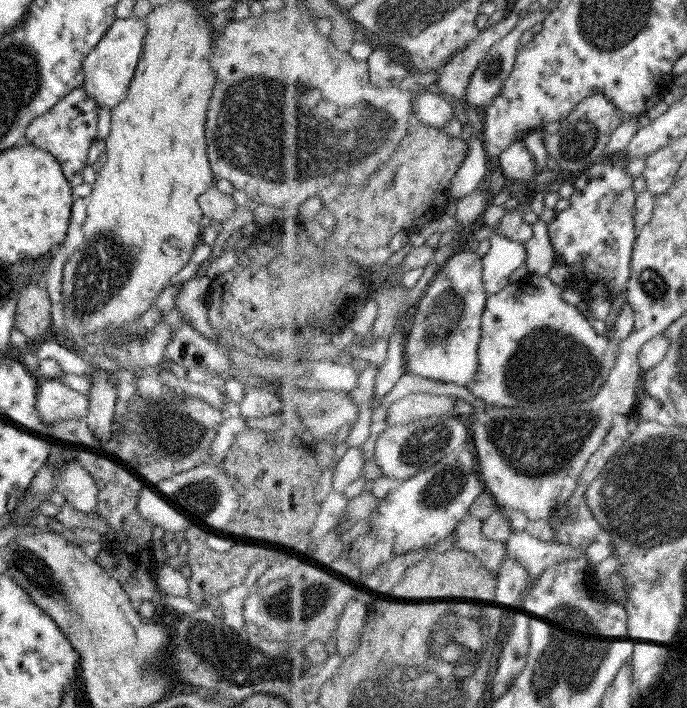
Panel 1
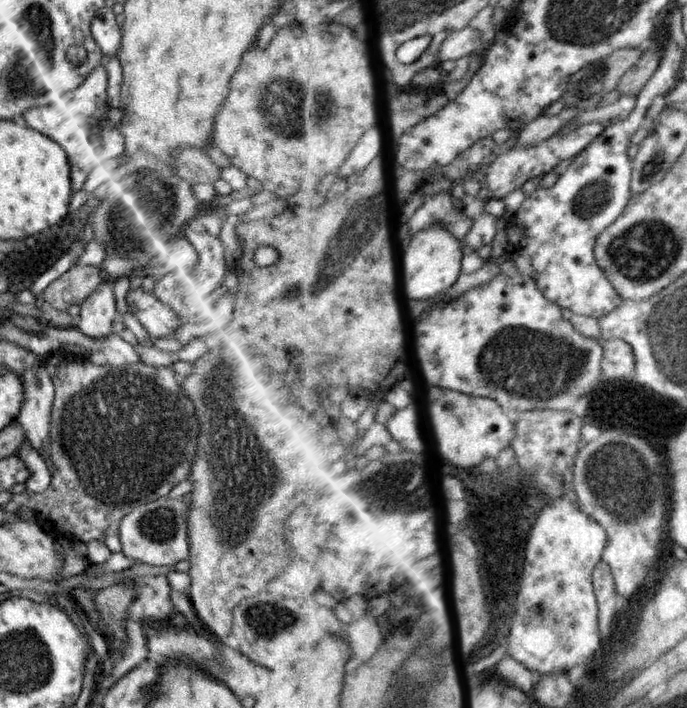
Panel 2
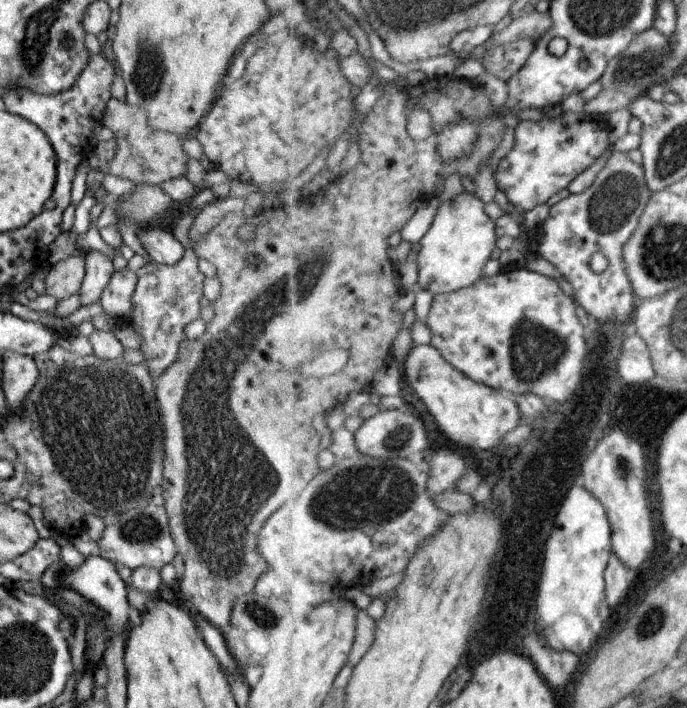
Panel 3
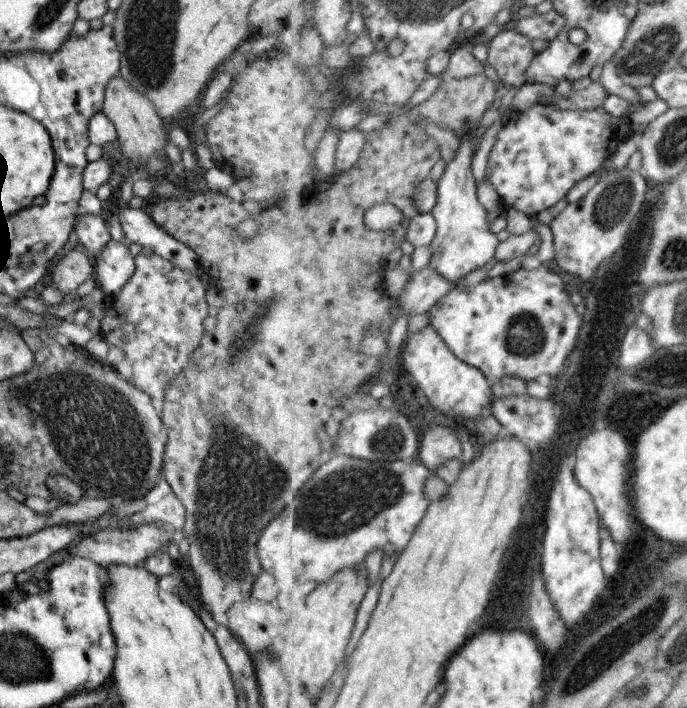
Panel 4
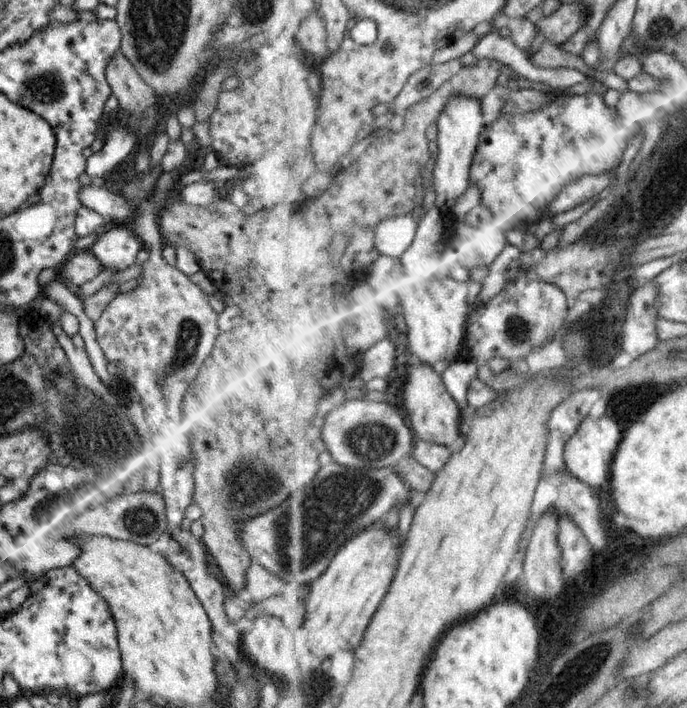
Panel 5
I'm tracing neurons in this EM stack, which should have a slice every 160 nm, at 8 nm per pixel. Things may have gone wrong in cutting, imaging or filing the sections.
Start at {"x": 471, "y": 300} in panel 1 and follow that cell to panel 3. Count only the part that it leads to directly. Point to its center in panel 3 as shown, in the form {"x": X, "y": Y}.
{"x": 454, "y": 255}

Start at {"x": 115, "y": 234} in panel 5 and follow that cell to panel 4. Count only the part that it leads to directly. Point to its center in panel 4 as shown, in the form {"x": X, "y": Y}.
{"x": 113, "y": 267}

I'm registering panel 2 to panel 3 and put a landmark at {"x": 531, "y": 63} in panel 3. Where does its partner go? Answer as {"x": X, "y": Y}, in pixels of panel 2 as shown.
{"x": 512, "y": 61}

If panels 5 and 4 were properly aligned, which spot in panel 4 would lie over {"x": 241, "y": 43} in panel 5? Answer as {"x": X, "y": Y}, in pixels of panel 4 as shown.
{"x": 245, "y": 40}

